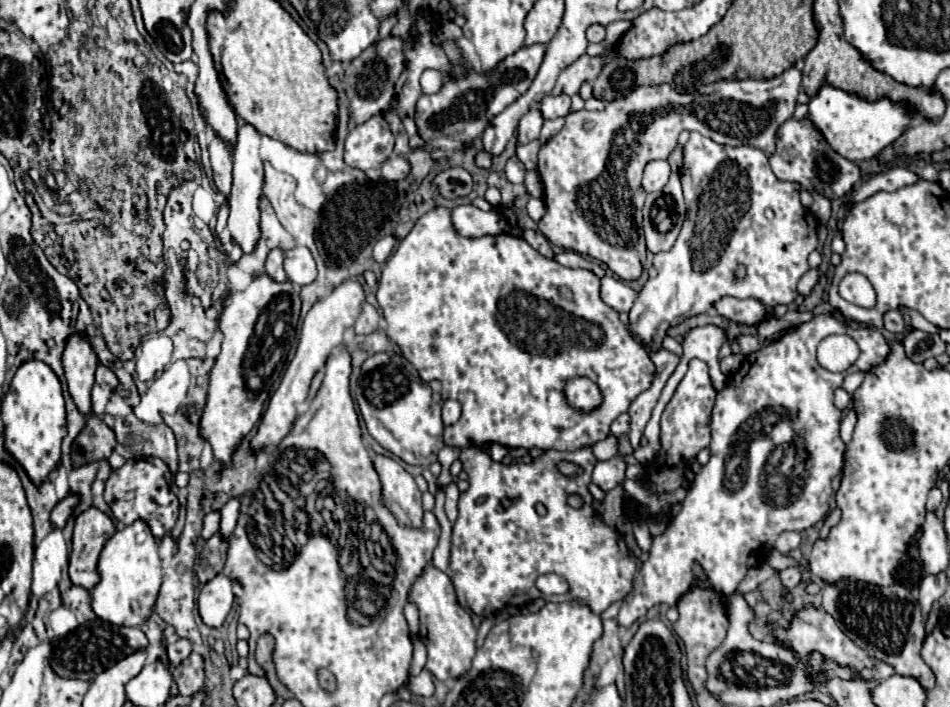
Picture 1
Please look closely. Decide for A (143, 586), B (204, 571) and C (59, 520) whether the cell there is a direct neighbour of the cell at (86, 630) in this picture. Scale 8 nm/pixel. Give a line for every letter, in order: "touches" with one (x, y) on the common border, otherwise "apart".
A: touches (116, 624)
B: apart
C: apart

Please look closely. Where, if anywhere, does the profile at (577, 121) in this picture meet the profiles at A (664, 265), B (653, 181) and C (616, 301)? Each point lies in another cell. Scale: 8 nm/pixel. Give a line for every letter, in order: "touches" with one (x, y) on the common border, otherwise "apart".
A: touches (729, 145)
B: touches (645, 167)
C: touches (622, 280)

